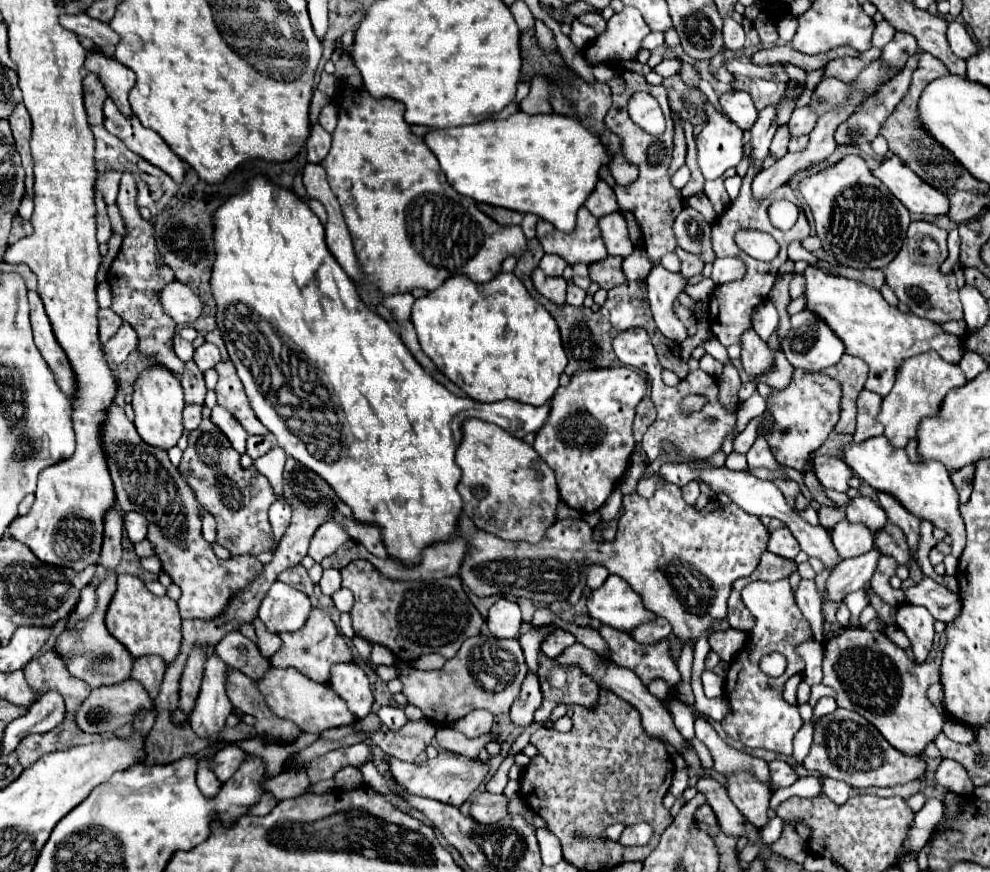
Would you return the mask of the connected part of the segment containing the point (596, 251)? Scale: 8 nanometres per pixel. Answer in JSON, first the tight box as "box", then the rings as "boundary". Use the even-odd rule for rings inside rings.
{"box":[536,206,608,264],"boundary":[[[586,206],[578,210],[576,228],[568,234],[562,230],[558,232],[558,228],[546,220],[538,220],[536,230],[544,252],[560,254],[568,264],[576,264],[576,262],[592,264],[608,256],[600,236],[598,218],[592,216],[590,210],[586,210]]]}

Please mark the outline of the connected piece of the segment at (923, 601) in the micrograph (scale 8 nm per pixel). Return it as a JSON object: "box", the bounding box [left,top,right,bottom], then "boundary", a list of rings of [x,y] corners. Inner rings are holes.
{"box":[904,578,962,624],"boundary":[[[924,578],[916,586],[910,586],[904,594],[906,594],[906,602],[926,606],[930,614],[944,624],[956,620],[962,608],[962,600],[958,598],[956,592],[950,592],[948,588],[940,586],[930,578]]]}

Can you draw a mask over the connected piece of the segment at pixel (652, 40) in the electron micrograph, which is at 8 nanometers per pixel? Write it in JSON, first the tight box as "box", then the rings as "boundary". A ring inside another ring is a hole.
{"box":[642,32,664,50],"boundary":[[[650,32],[642,42],[642,48],[648,48],[648,50],[660,48],[660,46],[664,46],[664,34],[662,32]]]}

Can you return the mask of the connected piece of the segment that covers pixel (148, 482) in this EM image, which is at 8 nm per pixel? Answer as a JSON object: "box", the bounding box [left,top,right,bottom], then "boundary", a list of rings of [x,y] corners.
{"box":[102,402,262,618],"boundary":[[[116,402],[110,404],[110,410],[106,410],[106,422],[102,422],[102,450],[106,454],[108,470],[114,482],[116,492],[116,504],[122,508],[122,512],[140,512],[148,520],[148,540],[154,544],[158,558],[162,560],[162,570],[166,570],[172,576],[172,582],[180,586],[182,596],[178,600],[180,616],[182,618],[218,618],[222,610],[226,610],[226,602],[238,594],[238,590],[246,588],[256,576],[258,570],[262,570],[262,562],[256,556],[244,554],[234,556],[230,560],[220,560],[214,556],[210,544],[202,538],[202,520],[200,520],[200,504],[194,498],[190,486],[182,480],[180,472],[172,462],[168,460],[168,454],[164,450],[158,450],[156,446],[148,446],[142,442],[140,434],[136,432],[136,426],[126,418],[124,408],[120,408]]]}

